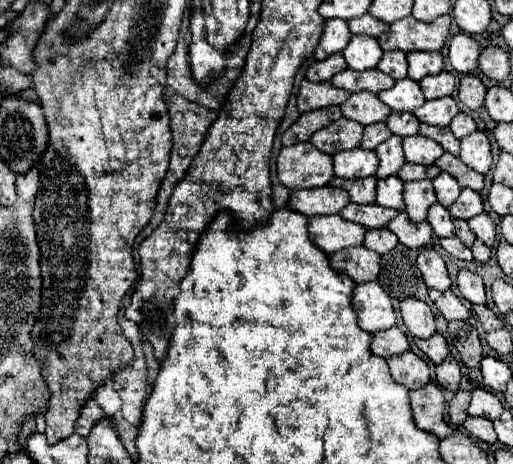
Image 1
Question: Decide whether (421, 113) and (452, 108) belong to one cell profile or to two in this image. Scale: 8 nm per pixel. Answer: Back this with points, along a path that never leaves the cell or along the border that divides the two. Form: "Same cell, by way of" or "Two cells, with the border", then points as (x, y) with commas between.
Same cell, by way of (450, 102)

